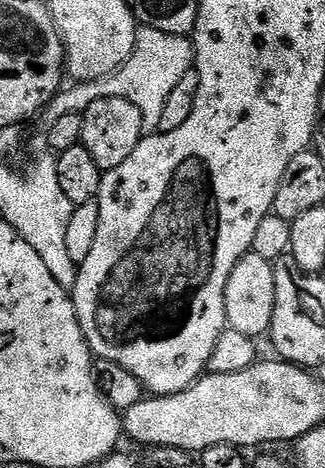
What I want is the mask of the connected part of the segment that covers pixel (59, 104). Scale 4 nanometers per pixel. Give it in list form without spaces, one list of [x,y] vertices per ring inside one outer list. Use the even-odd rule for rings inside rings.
[[[146,26],[140,27],[135,33],[133,54],[111,76],[103,80],[75,82],[64,87],[47,104],[41,120],[50,126],[61,118],[61,114],[77,114],[82,116],[93,102],[101,98],[125,98],[125,102],[133,102],[137,110],[141,110],[141,126],[144,136],[154,136],[159,132],[161,113],[165,110],[165,102],[169,93],[177,87],[177,82],[185,78],[195,67],[195,46],[188,37],[177,34],[165,34],[165,30],[153,30]]]

